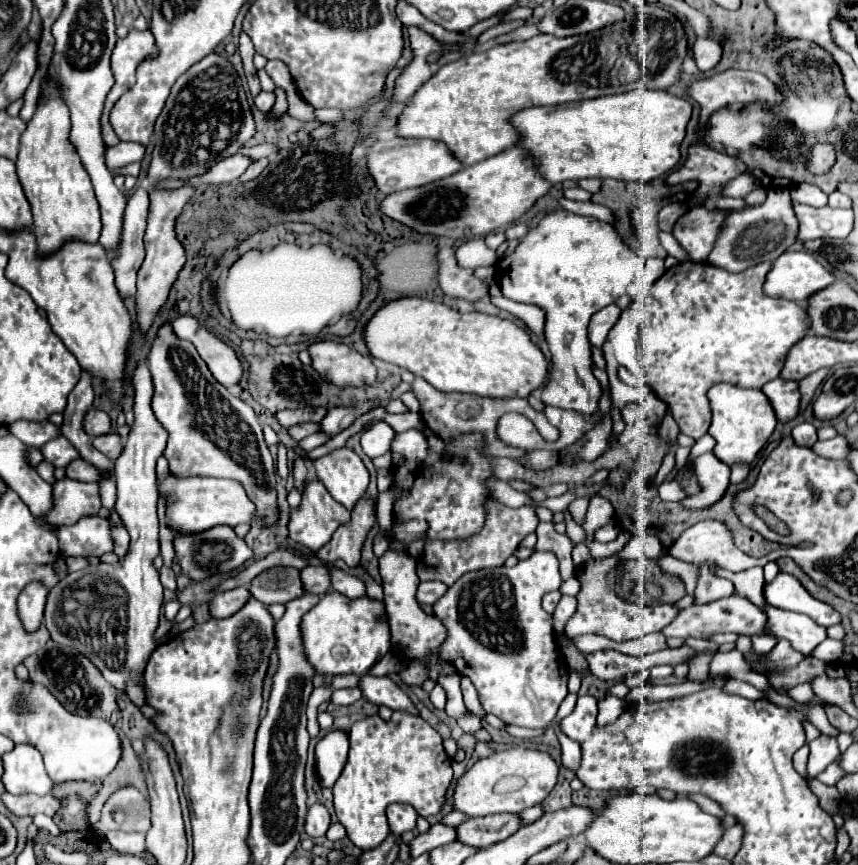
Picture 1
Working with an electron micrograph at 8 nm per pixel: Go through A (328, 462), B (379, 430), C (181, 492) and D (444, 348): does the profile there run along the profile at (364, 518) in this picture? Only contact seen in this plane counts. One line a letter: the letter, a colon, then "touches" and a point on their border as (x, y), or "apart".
A: touches (356, 501)
B: apart
C: apart
D: apart

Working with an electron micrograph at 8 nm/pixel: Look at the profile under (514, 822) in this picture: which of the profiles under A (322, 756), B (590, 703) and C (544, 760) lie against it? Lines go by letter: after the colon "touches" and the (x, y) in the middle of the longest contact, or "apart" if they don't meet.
A: apart
B: apart
C: touches (494, 813)

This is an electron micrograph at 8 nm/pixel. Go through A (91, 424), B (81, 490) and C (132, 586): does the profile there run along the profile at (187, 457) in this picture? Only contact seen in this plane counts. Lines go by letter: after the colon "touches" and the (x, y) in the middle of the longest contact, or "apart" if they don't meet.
A: apart
B: apart
C: touches (153, 409)

